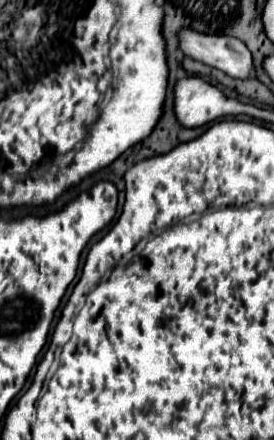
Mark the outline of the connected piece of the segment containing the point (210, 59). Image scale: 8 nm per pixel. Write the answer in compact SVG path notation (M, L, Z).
M183 29L179 33L181 51L205 65L211 65L229 77L251 79L255 75L253 55L239 41L229 35L203 35Z

